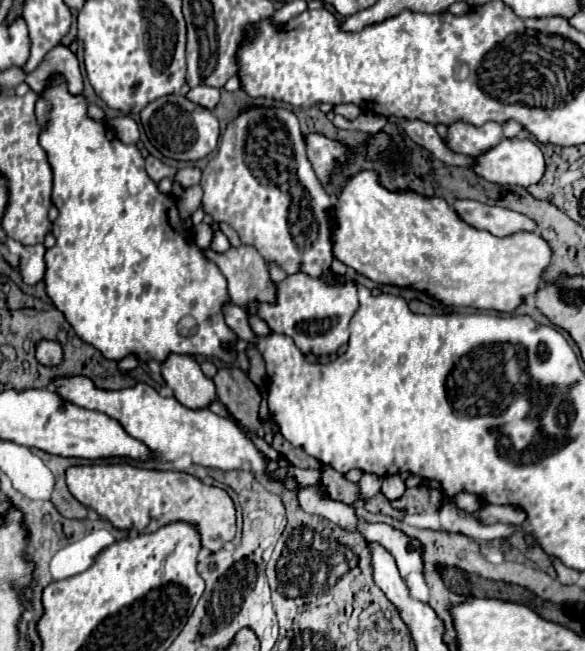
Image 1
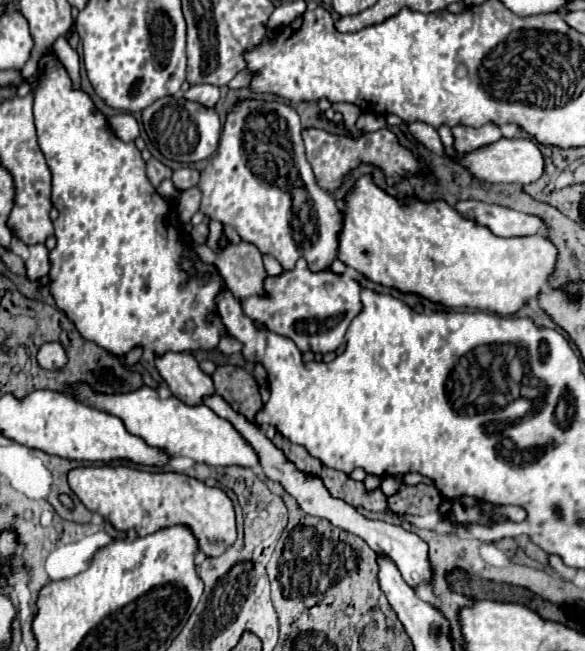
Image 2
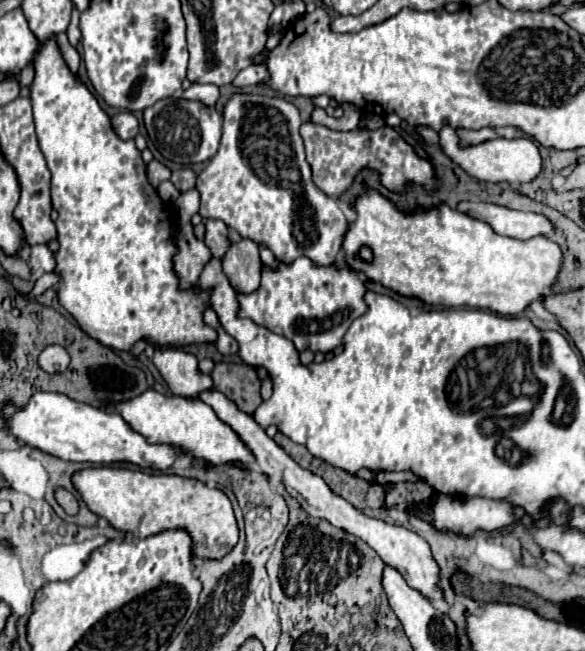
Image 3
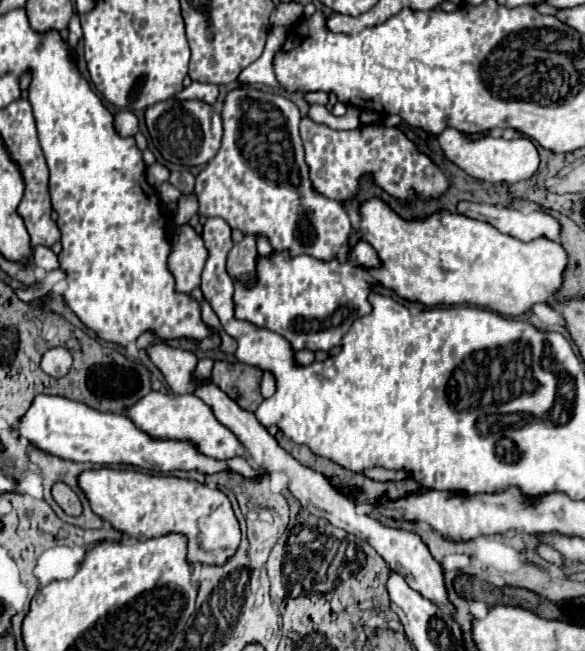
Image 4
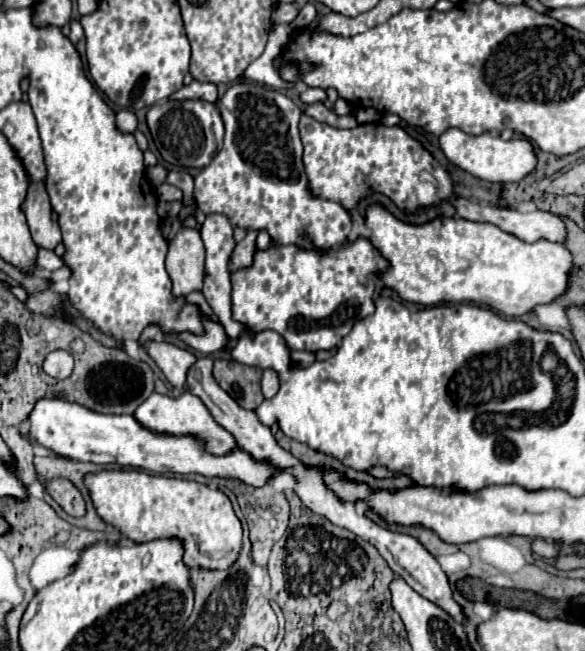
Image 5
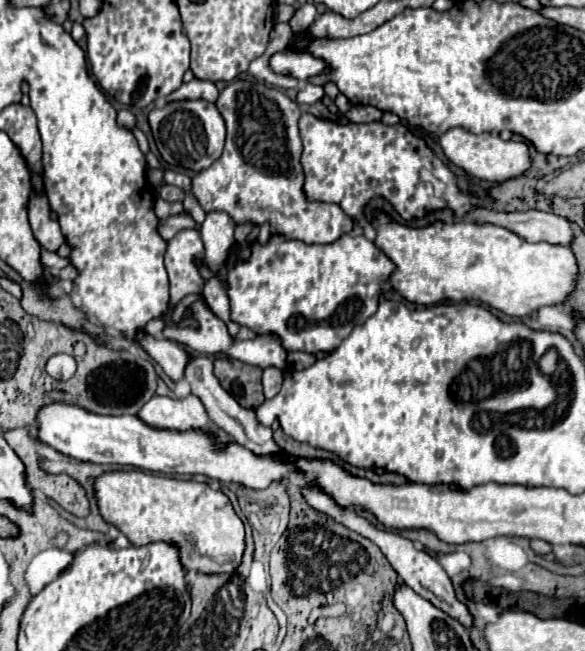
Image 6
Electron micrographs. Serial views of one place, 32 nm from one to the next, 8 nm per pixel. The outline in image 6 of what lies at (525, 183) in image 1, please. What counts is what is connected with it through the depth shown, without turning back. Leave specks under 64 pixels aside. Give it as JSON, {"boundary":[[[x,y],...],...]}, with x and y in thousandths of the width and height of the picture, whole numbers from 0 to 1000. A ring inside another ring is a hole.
{"boundary":[[[769,197],[762,206],[752,209],[752,224],[769,249],[786,255],[800,267],[834,280],[865,280],[875,273],[889,273],[909,255],[909,243],[899,218],[879,218],[879,215],[862,218],[855,209],[834,203],[814,209],[793,203],[790,197]]]}

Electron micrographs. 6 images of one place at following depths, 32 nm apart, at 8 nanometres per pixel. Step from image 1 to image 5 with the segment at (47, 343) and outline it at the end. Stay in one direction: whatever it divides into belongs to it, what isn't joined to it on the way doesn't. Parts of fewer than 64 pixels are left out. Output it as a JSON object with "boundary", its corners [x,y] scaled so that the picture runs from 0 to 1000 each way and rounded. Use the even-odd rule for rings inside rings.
{"boundary":[[[96,538],[96,541],[85,541],[85,544],[106,544],[106,547],[82,553],[75,568],[92,581],[116,581],[123,575],[123,559],[126,559],[123,544],[113,541],[113,538]]]}

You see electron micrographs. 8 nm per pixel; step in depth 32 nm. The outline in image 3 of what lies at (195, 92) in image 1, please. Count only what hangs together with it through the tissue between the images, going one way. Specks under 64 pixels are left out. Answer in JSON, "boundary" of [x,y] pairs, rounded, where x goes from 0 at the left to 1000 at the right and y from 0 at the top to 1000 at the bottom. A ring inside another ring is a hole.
{"boundary":[[[328,129],[321,138],[311,141],[311,151],[338,154],[352,163],[366,163],[373,154],[373,132],[366,132],[366,129]]]}

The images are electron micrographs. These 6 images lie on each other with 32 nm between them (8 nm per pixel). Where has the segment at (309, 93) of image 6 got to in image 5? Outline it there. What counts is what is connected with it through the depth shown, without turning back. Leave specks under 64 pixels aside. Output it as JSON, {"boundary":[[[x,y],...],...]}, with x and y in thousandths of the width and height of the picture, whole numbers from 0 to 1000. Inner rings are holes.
{"boundary":[[[523,135],[516,144],[513,144],[516,157],[526,163],[526,160],[537,160],[537,157],[554,157],[557,154],[557,141],[547,138],[547,135]]]}

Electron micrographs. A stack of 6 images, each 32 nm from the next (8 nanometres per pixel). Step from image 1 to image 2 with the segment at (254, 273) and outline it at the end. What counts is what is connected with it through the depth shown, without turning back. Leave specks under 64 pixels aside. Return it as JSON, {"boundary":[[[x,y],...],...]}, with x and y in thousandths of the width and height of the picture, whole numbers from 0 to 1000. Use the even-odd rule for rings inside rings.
{"boundary":[[[315,359],[315,372],[349,399],[369,406],[379,418],[383,430],[393,436],[397,455],[414,464],[427,455],[455,455],[451,430],[458,427],[448,390],[434,375],[410,372],[407,378],[393,375],[379,387],[366,387],[356,378],[335,378],[321,359]]]}

